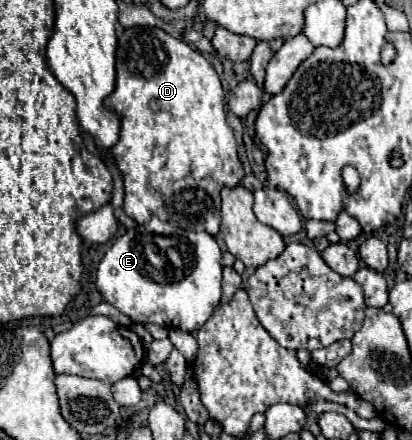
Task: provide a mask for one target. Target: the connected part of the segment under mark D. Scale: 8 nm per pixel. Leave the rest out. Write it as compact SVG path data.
M126 28L118 38L116 50L116 90L104 100L104 106L114 110L122 122L120 140L112 154L124 176L124 212L138 224L148 222L156 214L174 226L206 230L216 236L220 228L220 190L238 186L244 168L226 122L224 90L212 64L184 40L160 28Z

